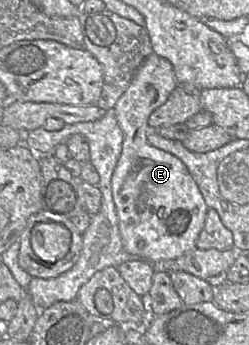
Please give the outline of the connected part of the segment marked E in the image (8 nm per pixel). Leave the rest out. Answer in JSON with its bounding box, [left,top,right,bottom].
[112,52,207,268]

